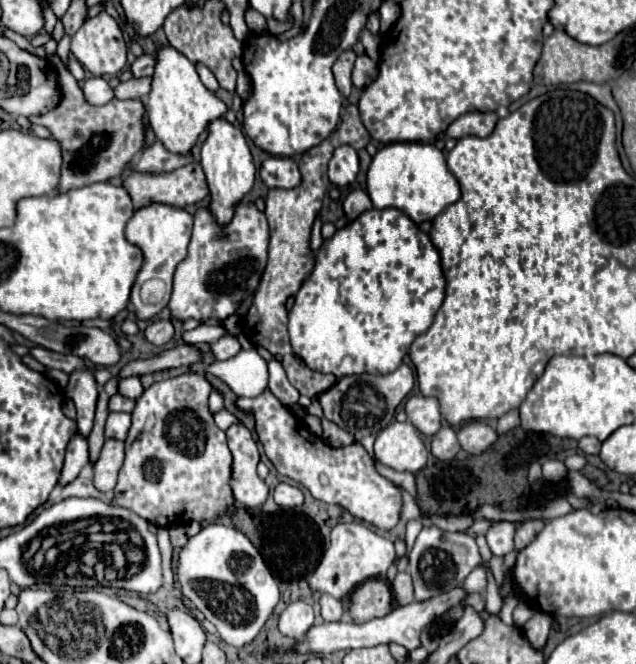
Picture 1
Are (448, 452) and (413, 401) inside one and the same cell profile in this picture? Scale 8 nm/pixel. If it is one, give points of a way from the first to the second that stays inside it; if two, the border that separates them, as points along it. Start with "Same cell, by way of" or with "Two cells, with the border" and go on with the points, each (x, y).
Two cells, with the border (429, 439), (431, 437), (434, 437), (434, 434), (436, 434), (436, 432), (438, 432), (438, 430), (440, 430), (440, 428), (443, 427), (445, 423)

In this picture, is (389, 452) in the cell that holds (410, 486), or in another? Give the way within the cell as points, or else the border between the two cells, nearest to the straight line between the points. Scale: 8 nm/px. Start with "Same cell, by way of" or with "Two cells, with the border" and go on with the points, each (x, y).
Two cells, with the border (374, 459), (376, 459), (378, 462), (381, 462), (384, 466), (393, 468), (394, 470), (411, 472), (413, 475), (415, 475)

